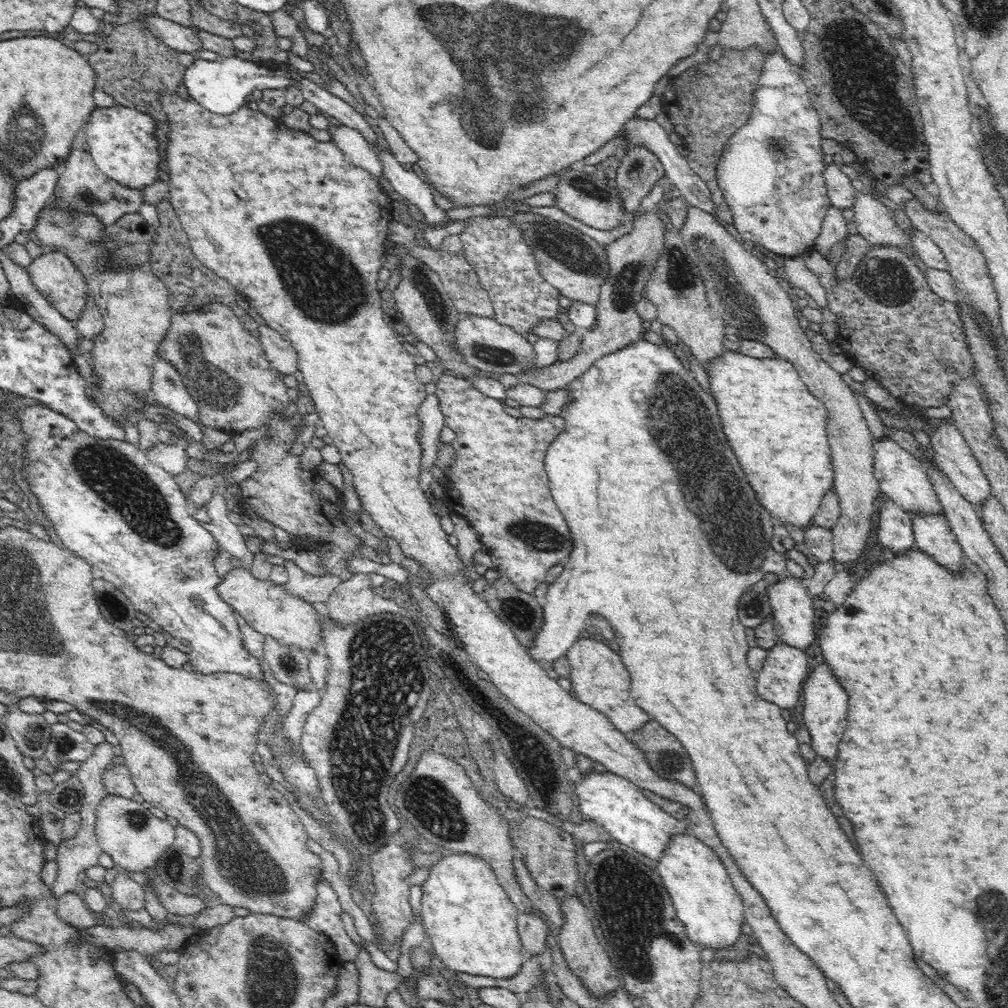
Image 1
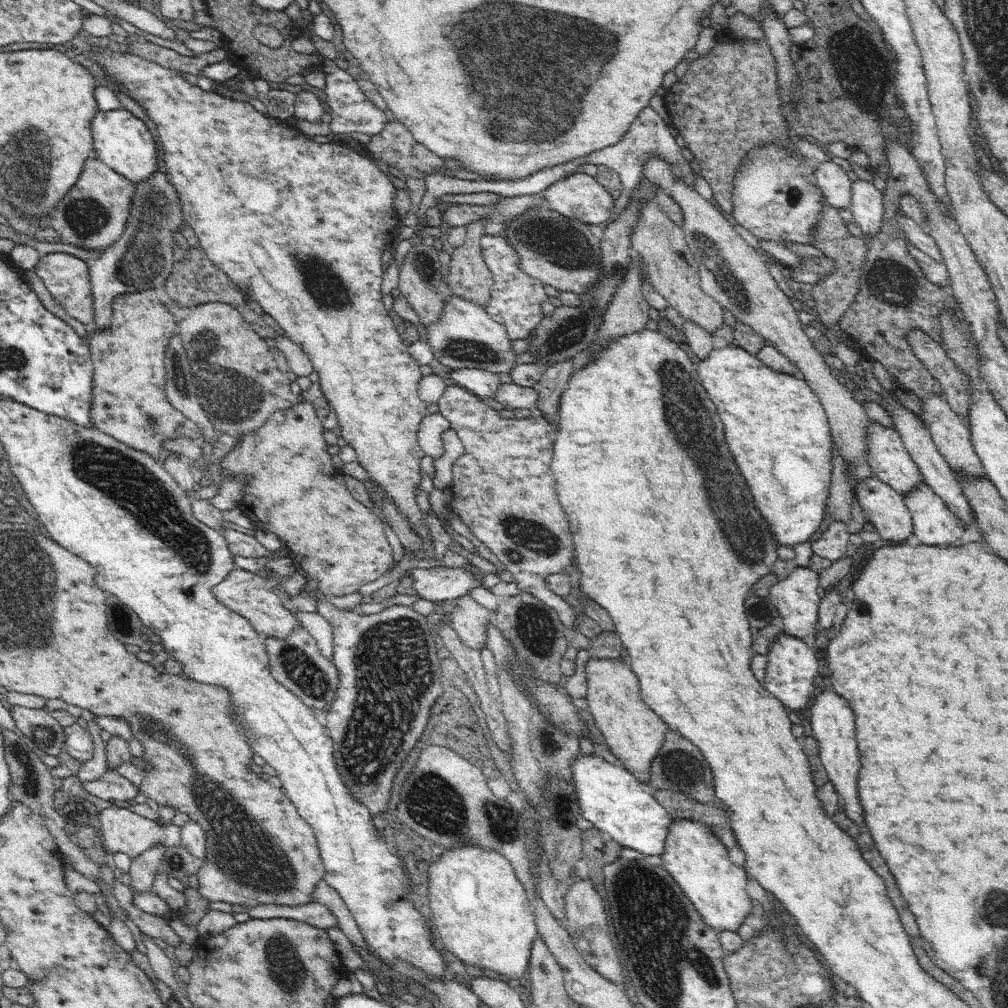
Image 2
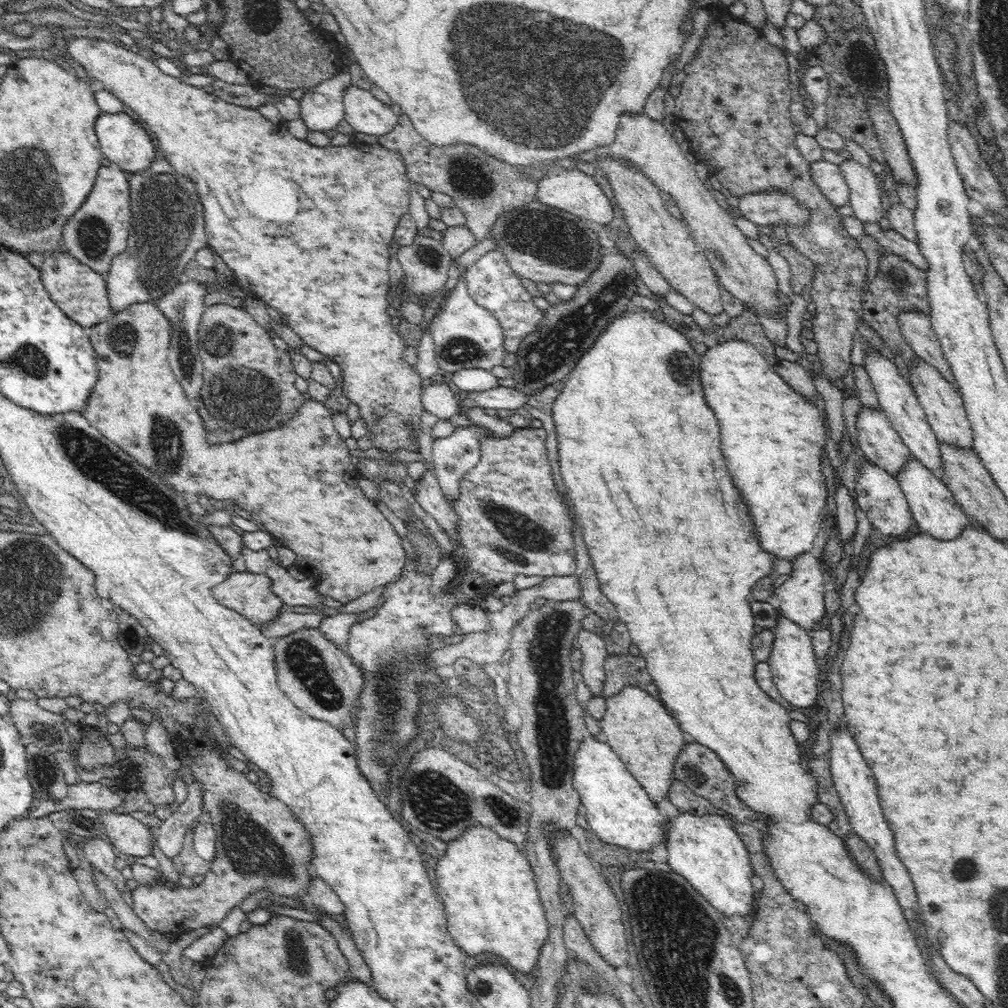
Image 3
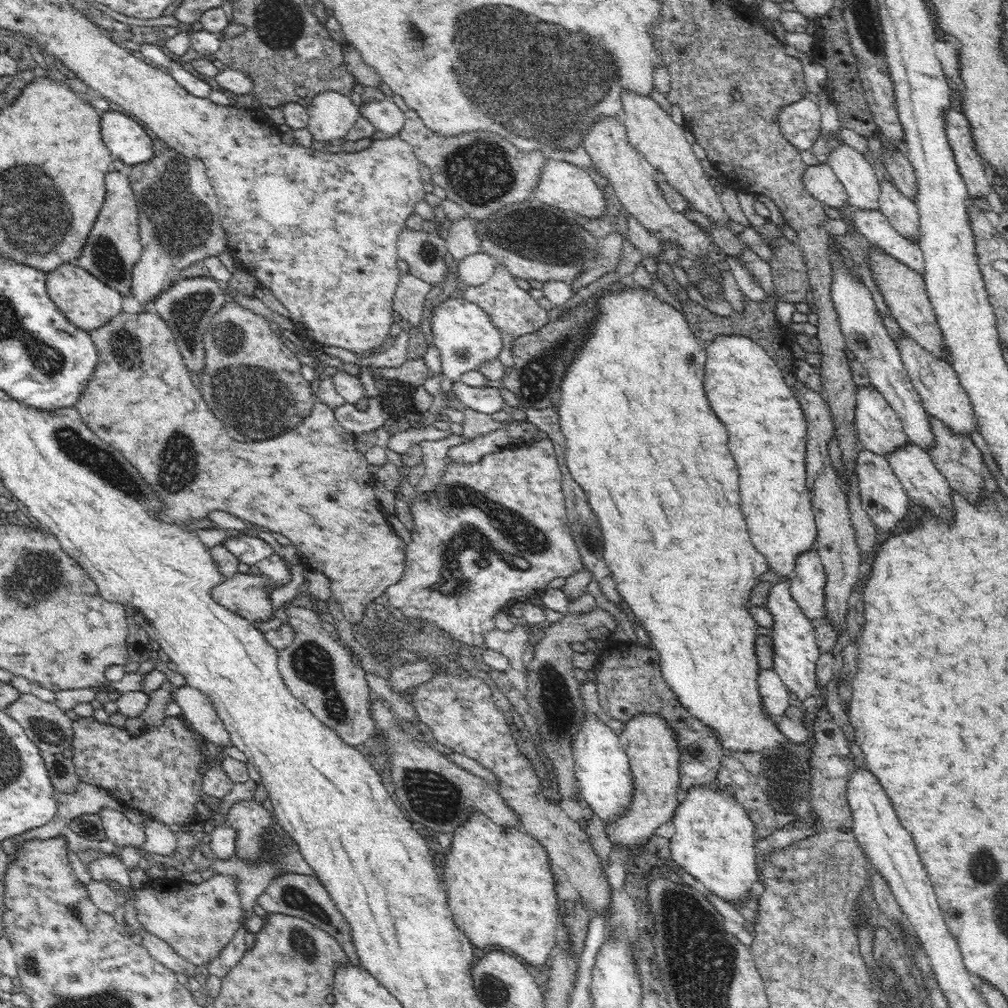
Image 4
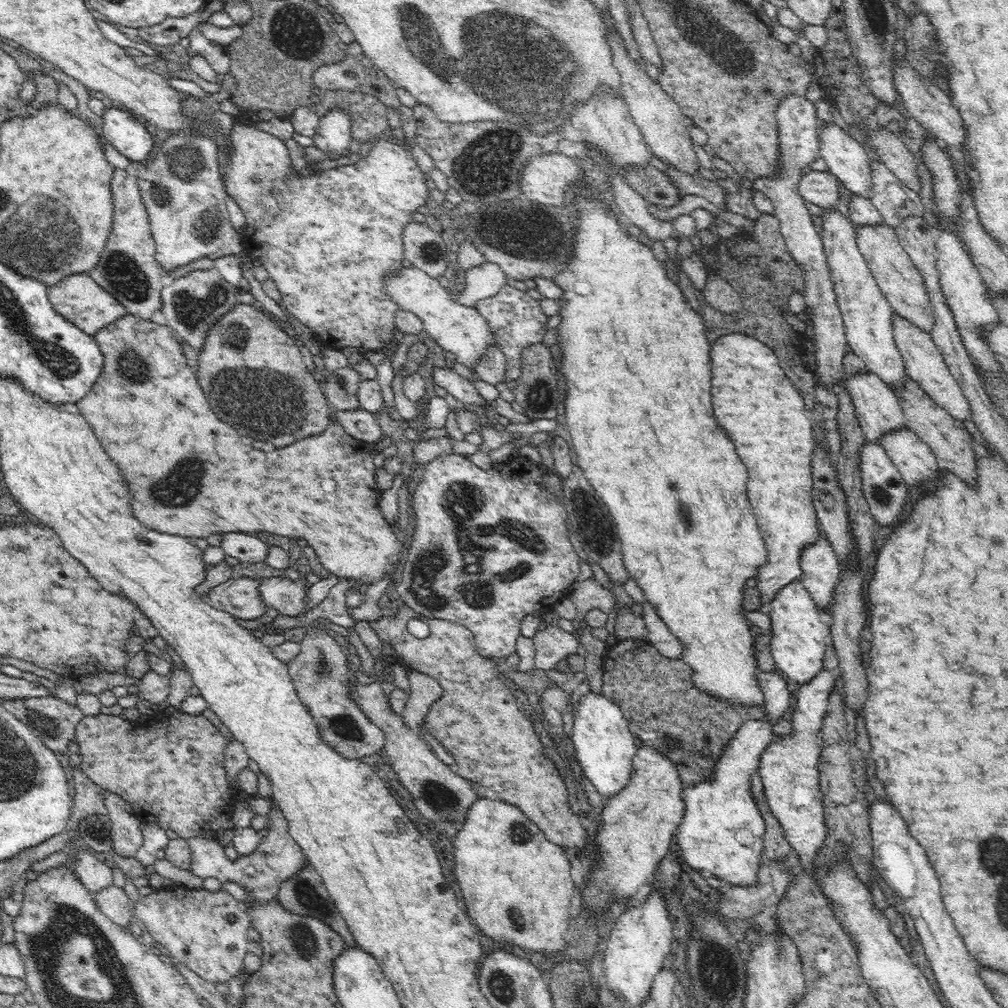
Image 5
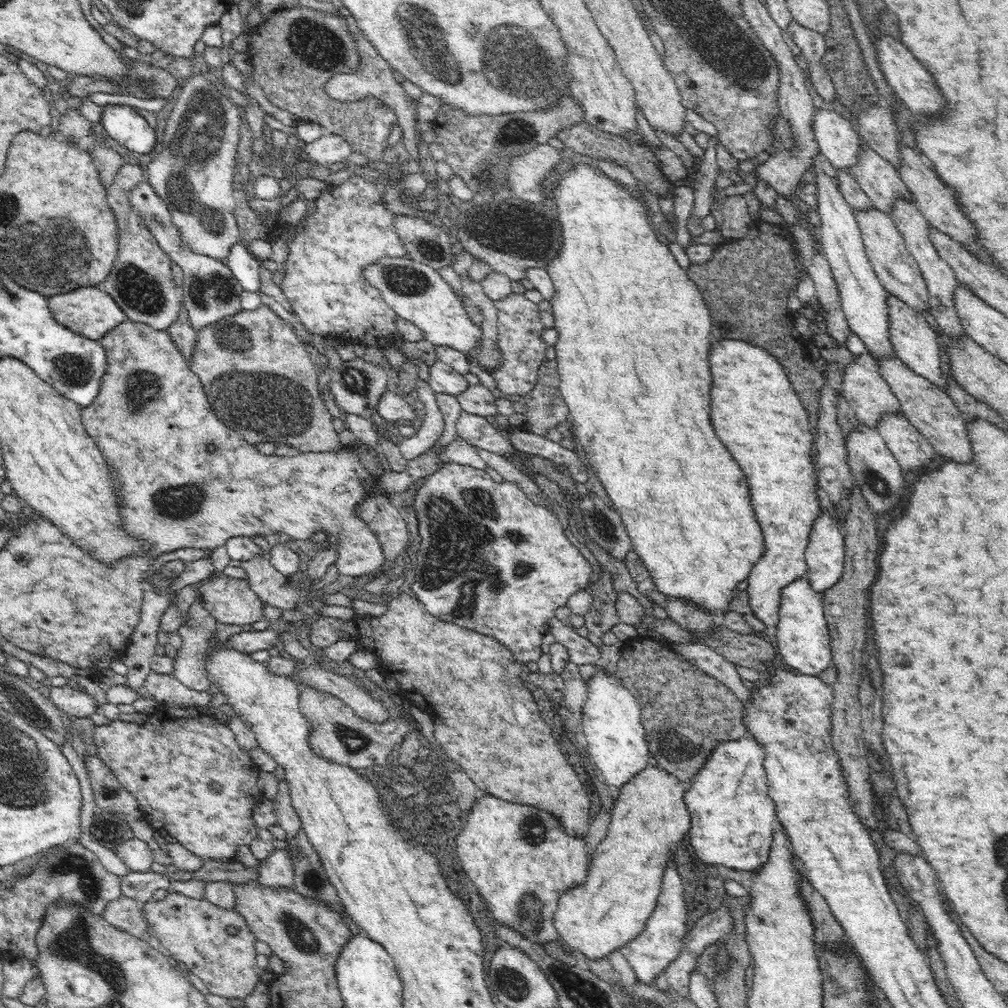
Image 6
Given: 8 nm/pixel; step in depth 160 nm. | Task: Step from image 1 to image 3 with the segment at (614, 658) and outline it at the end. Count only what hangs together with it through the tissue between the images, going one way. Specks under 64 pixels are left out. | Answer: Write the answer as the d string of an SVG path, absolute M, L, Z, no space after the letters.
M628 684L618 695L606 698L606 712L599 722L603 728L602 736L622 759L628 772L643 786L652 802L659 804L669 796L675 760L686 744L687 735L662 702L640 687L633 687L633 684Z

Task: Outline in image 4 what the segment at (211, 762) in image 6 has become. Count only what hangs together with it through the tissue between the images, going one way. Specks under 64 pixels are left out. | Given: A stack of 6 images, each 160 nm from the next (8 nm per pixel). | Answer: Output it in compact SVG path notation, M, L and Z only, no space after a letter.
M78 716L72 722L73 739L71 761L74 763L80 781L105 788L118 797L128 809L138 810L166 825L185 826L201 821L197 816L196 804L204 803L203 776L210 768L205 754L205 740L193 728L185 716L167 716L160 726L146 727L139 736L132 735L124 727L101 722L94 716Z

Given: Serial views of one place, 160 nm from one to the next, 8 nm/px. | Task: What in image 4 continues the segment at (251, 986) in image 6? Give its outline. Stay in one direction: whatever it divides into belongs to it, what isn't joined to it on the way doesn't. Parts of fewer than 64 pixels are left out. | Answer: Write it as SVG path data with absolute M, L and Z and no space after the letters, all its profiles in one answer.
M212 875L202 884L194 886L190 883L182 890L180 884L174 884L170 890L158 886L158 890L133 889L129 893L145 931L164 940L193 967L207 967L243 927L244 911L235 876Z

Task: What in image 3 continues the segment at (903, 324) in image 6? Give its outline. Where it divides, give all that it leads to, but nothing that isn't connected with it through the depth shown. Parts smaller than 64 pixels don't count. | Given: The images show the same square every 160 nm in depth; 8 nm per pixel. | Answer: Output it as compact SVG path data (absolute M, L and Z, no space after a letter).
M916 356L914 365L908 370L909 382L917 394L927 422L938 438L940 444L959 446L966 449L973 446L973 431L965 412L963 397L954 384L950 384L934 366Z

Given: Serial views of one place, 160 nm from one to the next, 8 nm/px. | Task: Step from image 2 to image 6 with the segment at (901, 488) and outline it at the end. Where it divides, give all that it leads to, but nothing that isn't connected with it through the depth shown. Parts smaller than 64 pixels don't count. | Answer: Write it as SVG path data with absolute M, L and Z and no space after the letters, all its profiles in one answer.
M856 354L850 363L843 368L843 387L841 393L846 401L850 403L852 410L856 413L861 425L866 425L870 429L876 429L878 420L889 413L901 412L899 400L894 395L891 386L881 375L877 361L870 354Z

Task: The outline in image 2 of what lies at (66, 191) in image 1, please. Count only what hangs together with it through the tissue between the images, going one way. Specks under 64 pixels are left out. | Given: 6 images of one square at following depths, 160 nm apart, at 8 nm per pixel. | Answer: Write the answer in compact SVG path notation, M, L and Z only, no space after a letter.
M88 157L78 182L67 191L49 218L49 226L63 242L82 250L102 253L122 236L128 222L133 194L134 185L129 178L115 173L102 161Z

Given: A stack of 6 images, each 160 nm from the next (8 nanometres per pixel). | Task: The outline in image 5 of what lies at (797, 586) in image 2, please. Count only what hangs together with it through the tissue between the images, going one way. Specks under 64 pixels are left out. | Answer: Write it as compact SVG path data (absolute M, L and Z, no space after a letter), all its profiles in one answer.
M821 531L816 542L806 546L806 549L802 552L800 564L802 574L798 581L804 585L804 588L810 593L820 610L829 607L834 602L835 586L841 578L842 568L838 555L834 553L832 545Z

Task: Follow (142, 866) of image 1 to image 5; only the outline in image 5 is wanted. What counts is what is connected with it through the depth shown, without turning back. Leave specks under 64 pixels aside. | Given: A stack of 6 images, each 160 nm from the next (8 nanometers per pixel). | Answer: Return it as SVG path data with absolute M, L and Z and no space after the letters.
M104 789L102 799L112 820L113 852L122 857L136 858L144 842L140 831L142 820L134 813L132 805L119 794Z

